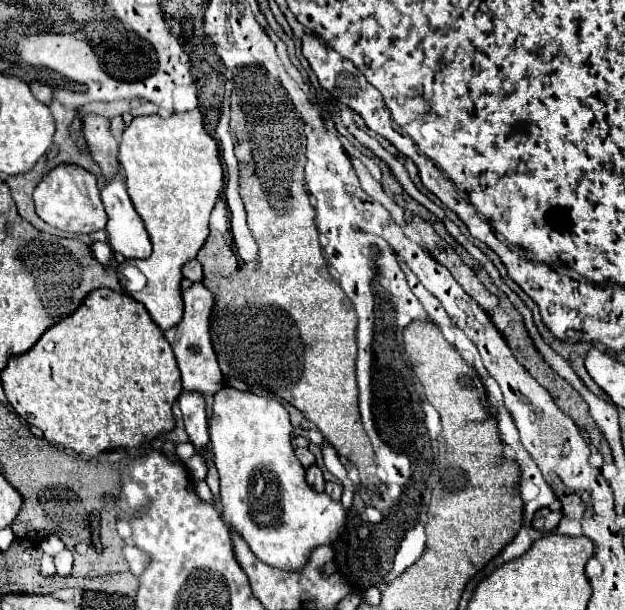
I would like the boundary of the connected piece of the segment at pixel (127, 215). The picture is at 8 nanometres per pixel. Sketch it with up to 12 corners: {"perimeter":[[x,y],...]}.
{"perimeter":[[122,174],[106,184],[102,202],[112,250],[150,246]]}

